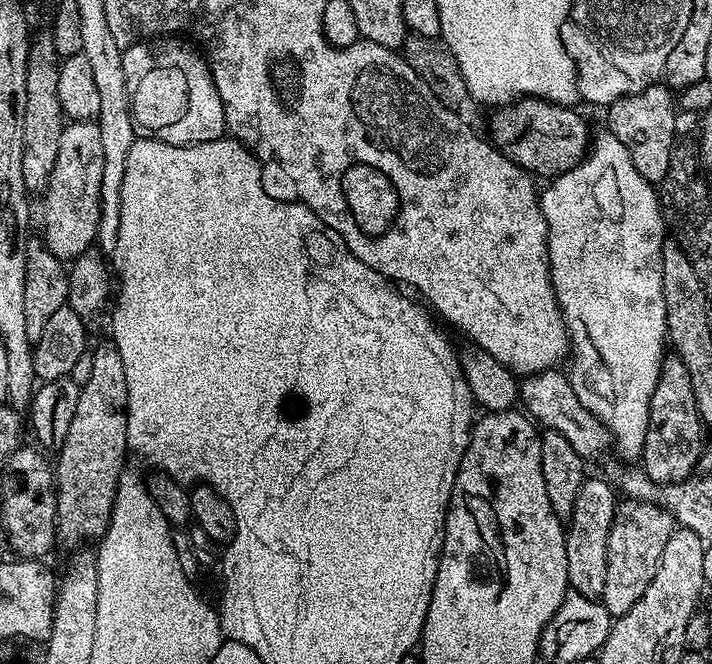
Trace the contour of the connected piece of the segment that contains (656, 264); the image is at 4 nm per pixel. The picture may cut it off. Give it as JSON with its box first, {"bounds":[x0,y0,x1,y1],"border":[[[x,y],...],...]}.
{"bounds":[539,126,666,462],"border":[[[607,126],[601,127],[601,132],[591,137],[590,151],[584,161],[574,166],[569,172],[563,172],[555,177],[548,189],[539,193],[540,209],[546,222],[548,231],[548,269],[552,279],[552,289],[568,331],[570,345],[570,361],[572,369],[567,369],[566,375],[570,386],[574,386],[574,394],[578,394],[578,402],[586,406],[608,428],[614,452],[621,456],[624,462],[636,462],[641,459],[646,430],[648,429],[648,411],[650,398],[654,398],[654,386],[658,386],[658,374],[666,355],[666,302],[662,298],[662,246],[666,239],[666,225],[664,215],[660,212],[660,198],[657,189],[638,170],[634,170],[634,162],[630,162],[630,154],[626,154],[626,146],[614,138],[614,134]]]}

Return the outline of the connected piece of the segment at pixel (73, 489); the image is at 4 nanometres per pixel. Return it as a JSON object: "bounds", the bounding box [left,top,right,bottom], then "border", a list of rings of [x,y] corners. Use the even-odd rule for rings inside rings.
{"bounds":[54,342,129,544],"border":[[[105,342],[91,349],[90,355],[90,382],[80,385],[80,397],[78,398],[78,410],[74,414],[74,422],[70,422],[70,430],[66,434],[66,442],[58,449],[57,460],[54,460],[54,479],[56,481],[56,534],[61,541],[68,544],[76,544],[79,540],[92,540],[103,537],[108,530],[108,523],[114,510],[114,498],[120,485],[120,477],[125,475],[124,455],[129,455],[128,447],[128,391],[126,390],[126,372],[122,370],[122,354],[118,354],[115,344]]]}

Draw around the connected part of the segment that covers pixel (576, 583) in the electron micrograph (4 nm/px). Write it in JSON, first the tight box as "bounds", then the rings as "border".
{"bounds":[564,479,617,600],"border":[[[585,479],[584,484],[578,490],[578,498],[574,498],[574,510],[566,521],[564,541],[566,542],[566,570],[571,591],[582,594],[591,600],[600,600],[606,590],[606,550],[610,538],[610,526],[614,522],[617,493],[604,480]]]}

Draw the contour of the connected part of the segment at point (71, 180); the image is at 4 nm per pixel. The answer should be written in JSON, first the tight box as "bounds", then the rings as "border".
{"bounds":[43,120,103,262],"border":[[[91,120],[65,123],[58,142],[58,159],[48,179],[44,199],[43,243],[59,260],[71,262],[97,243],[103,154],[99,126]]]}

